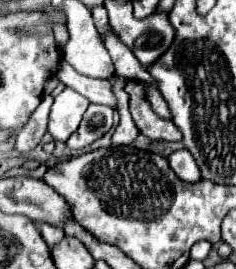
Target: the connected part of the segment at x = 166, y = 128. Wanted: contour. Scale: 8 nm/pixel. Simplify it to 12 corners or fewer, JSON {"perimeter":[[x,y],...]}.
{"perimeter":[[125,79],[129,111],[151,141],[181,141],[175,123],[161,119],[145,85]]}

